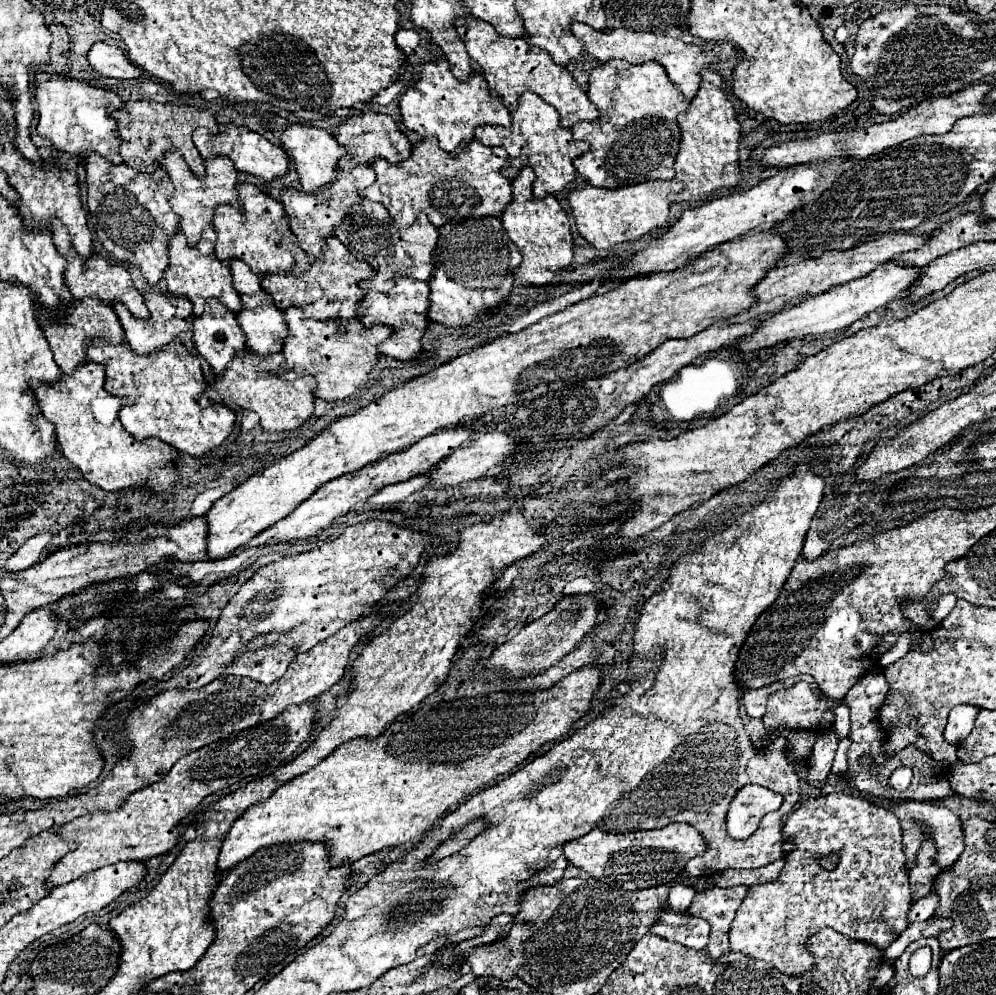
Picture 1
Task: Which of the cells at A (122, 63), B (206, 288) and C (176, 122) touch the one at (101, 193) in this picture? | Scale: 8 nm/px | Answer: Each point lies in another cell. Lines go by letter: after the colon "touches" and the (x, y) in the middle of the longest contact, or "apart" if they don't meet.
A: apart
B: touches (167, 253)
C: touches (140, 171)

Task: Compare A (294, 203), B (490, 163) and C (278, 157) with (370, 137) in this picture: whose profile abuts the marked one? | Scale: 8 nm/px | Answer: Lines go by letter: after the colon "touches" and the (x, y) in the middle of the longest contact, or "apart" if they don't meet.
A: touches (355, 167)
B: touches (392, 163)
C: apart

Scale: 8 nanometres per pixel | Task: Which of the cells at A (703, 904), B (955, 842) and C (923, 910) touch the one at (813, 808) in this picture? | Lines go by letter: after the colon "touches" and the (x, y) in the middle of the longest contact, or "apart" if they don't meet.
A: touches (734, 917)
B: touches (901, 839)
C: touches (909, 912)

